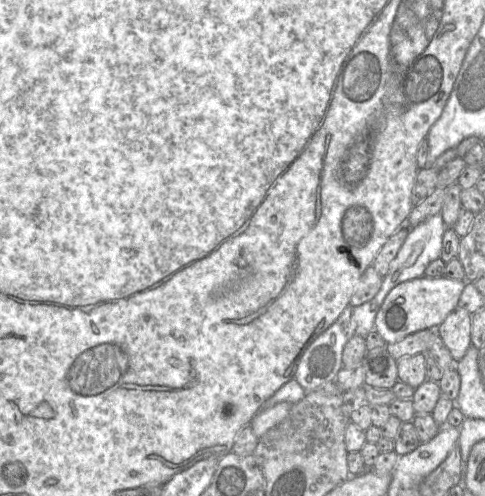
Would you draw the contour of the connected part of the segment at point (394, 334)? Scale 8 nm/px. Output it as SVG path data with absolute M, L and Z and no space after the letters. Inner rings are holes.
M425 275L402 282L385 297L375 319L375 330L387 344L396 343L406 336L425 329L437 329L446 317L458 307L467 280L446 277L429 278Z

